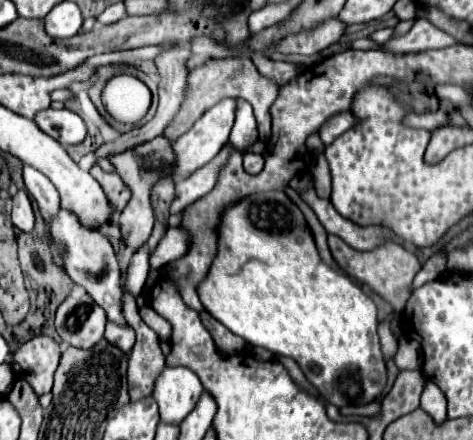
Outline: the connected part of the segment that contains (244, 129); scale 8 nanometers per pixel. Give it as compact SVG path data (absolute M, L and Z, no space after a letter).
M238 99L238 113L236 113L236 123L234 123L234 129L230 135L230 143L236 149L246 151L256 143L256 139L258 139L258 129L256 129L252 105Z

